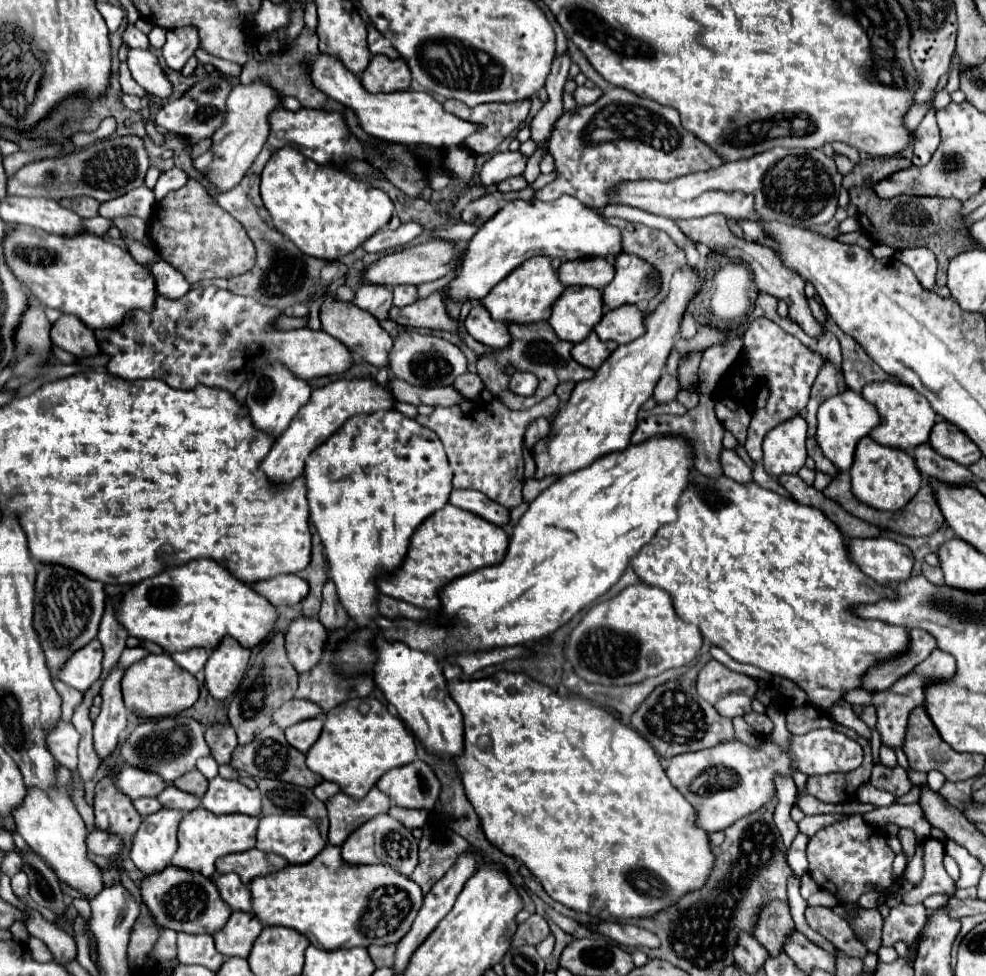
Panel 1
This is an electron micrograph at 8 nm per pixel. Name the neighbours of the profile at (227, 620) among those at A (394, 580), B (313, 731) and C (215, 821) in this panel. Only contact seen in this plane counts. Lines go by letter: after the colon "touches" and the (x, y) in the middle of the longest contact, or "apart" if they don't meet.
A: apart
B: apart
C: apart

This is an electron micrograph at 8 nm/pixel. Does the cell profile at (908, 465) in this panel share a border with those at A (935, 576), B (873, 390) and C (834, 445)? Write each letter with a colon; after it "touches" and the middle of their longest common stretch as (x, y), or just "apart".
A: apart
B: touches (887, 445)
C: touches (854, 451)

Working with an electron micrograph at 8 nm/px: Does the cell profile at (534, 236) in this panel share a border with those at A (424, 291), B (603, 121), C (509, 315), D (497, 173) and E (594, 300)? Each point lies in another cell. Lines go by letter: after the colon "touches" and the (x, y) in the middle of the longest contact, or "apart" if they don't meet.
A: touches (455, 276)
B: touches (570, 196)
C: touches (512, 271)
D: apart
E: apart

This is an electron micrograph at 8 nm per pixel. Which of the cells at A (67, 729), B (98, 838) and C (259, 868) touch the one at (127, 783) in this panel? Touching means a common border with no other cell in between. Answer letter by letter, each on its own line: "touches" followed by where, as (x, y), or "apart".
A: apart
B: apart
C: apart

